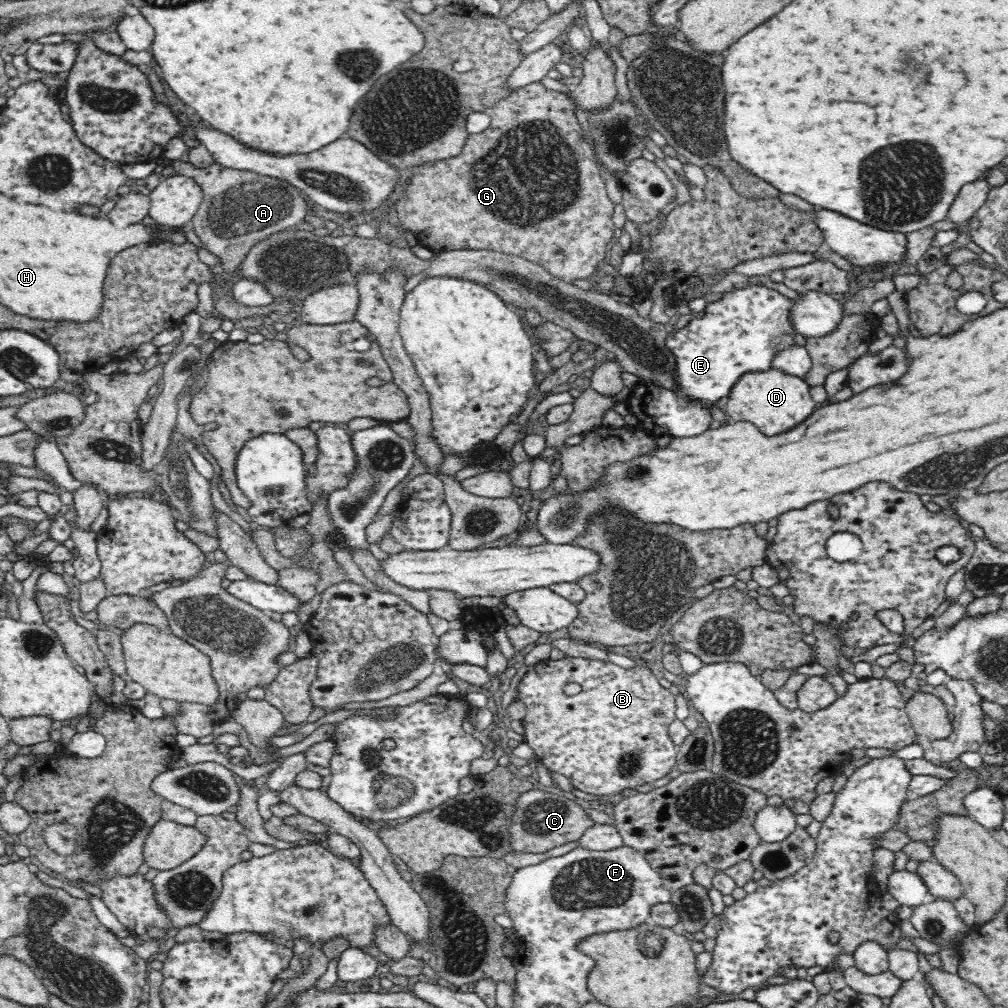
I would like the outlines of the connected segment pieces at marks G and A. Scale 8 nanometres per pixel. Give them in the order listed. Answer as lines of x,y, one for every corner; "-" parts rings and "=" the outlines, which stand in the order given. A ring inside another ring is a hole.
538,82
528,84
500,99
489,110
491,121
488,128
482,132
469,133
460,154
452,158
418,165
412,170
412,174
402,182
400,186
402,200
394,202
394,211
402,227
416,235
420,245
427,246
438,254
463,249
496,251
514,254
522,261
538,264
564,282
570,282
574,278
590,279
598,272
599,262
606,257
606,244
611,243
610,239
616,229
612,221
615,205
612,204
607,194
605,180
600,176
600,171
596,167
597,160
593,158
592,149
584,141
580,122
576,120
576,105
572,94
548,89
=
188,161
174,163
173,170
193,178
203,191
203,201
192,218
191,229
207,250
221,259
220,266
228,272
238,272
255,244
304,223
305,216
309,214
306,198
288,181
248,170
226,168
216,161
203,169

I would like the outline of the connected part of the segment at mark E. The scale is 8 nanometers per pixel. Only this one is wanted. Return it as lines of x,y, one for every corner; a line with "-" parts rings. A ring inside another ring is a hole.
737,285
721,301
709,304
680,330
670,333
665,347
675,360
675,387
668,389
658,381
638,380
625,399
629,412
638,419
638,428
653,438
692,438
710,430
712,406
731,393
735,382
744,373
769,369
777,350
794,345
790,334
796,331
787,317
790,307
789,298
779,294
778,289

